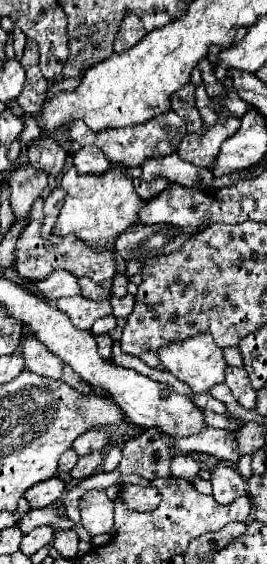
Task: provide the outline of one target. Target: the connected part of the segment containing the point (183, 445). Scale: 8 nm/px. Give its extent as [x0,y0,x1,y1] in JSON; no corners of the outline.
[172,427,240,463]

